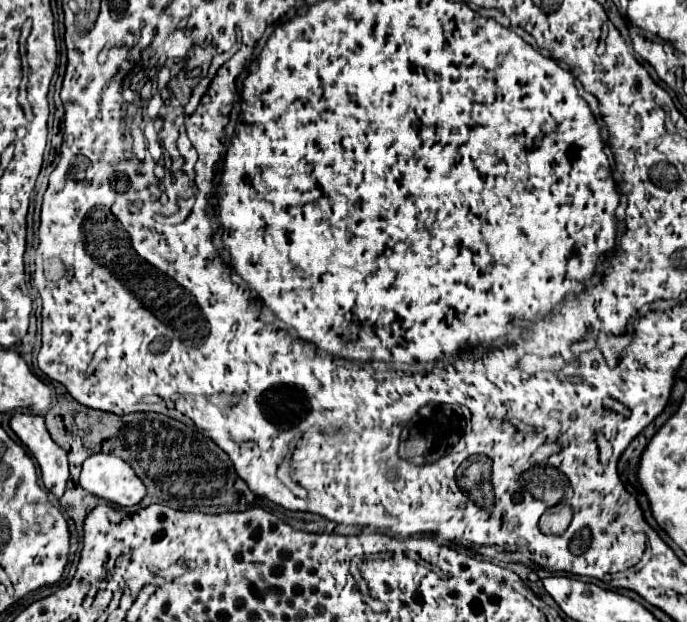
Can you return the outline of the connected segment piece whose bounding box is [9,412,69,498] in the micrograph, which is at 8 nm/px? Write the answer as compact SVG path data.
M15 412L13 418L9 420L9 426L35 456L41 468L41 480L45 488L55 498L61 498L65 492L65 484L69 480L69 464L67 464L65 450L57 446L49 436L45 428L45 418Z

